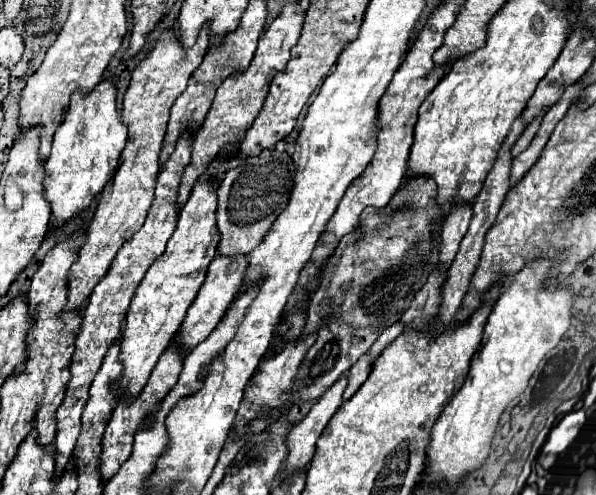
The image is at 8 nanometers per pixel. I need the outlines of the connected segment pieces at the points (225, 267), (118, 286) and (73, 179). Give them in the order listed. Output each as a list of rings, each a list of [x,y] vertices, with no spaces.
[[[215,254],[215,258],[209,264],[207,278],[205,278],[205,282],[203,282],[197,298],[189,306],[187,316],[185,316],[185,320],[183,320],[183,324],[181,324],[179,332],[177,332],[177,338],[181,340],[183,354],[187,354],[195,344],[203,342],[213,332],[213,328],[219,324],[219,320],[223,318],[225,310],[231,306],[231,302],[239,294],[239,288],[243,286],[243,278],[245,278],[247,266],[249,266],[247,254],[235,254],[235,256]]]
[[[183,132],[183,136],[179,136],[179,142],[175,144],[173,154],[169,156],[169,160],[163,164],[157,186],[155,186],[155,200],[151,204],[151,210],[147,214],[145,224],[141,226],[139,232],[135,232],[119,250],[119,254],[115,256],[109,272],[101,278],[101,282],[95,286],[87,308],[83,310],[83,322],[81,322],[81,330],[77,334],[75,340],[75,354],[73,354],[73,362],[71,362],[71,380],[67,386],[67,394],[63,404],[57,410],[57,438],[55,438],[55,446],[57,446],[57,472],[63,472],[65,466],[69,464],[71,452],[75,448],[75,440],[79,436],[81,430],[81,414],[83,408],[89,400],[89,386],[97,374],[97,370],[101,368],[103,356],[107,352],[107,348],[111,346],[111,342],[115,338],[119,338],[129,302],[139,286],[139,282],[143,280],[145,272],[149,270],[149,266],[153,264],[153,260],[157,260],[161,256],[161,252],[165,250],[167,240],[171,238],[175,226],[177,226],[177,214],[179,214],[179,204],[177,204],[177,190],[181,184],[181,176],[183,170],[187,168],[187,164],[191,162],[191,146],[193,146],[193,134],[191,132]]]
[[[103,80],[91,92],[73,92],[65,120],[57,126],[51,154],[45,162],[45,196],[51,202],[51,226],[61,226],[85,210],[113,176],[127,142],[127,126],[117,114],[117,86]]]

